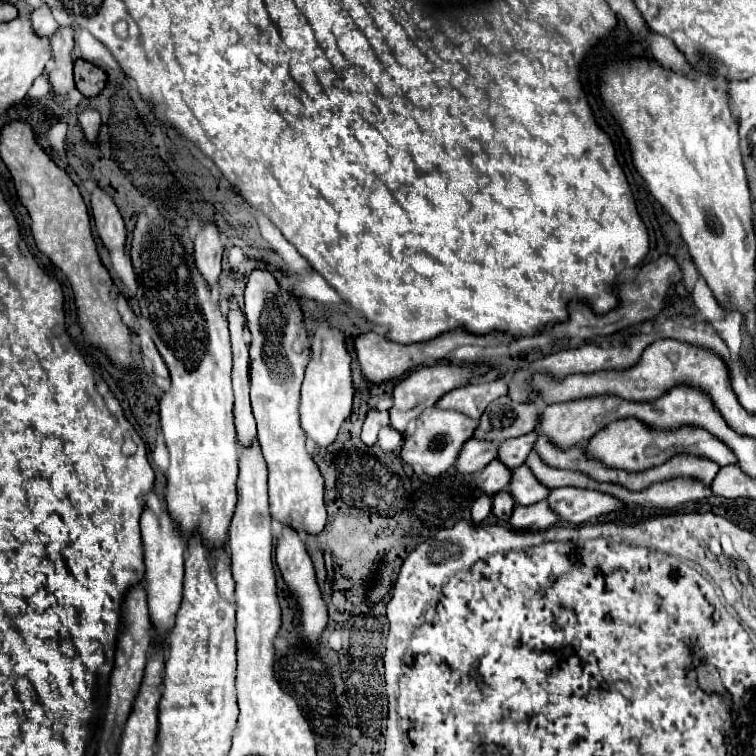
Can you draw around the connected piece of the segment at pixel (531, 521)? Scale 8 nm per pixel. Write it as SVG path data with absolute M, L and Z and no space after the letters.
M542 500L532 506L516 504L510 524L516 530L546 530L546 528L554 526L558 520L560 518L556 518L556 514L552 514L552 508L548 506L548 502Z

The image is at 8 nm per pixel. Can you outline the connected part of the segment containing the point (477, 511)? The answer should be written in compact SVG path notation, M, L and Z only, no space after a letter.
M482 494L482 496L474 502L474 506L472 506L472 522L474 522L474 524L482 522L482 520L490 514L490 510L492 510L490 506L492 506L492 496Z

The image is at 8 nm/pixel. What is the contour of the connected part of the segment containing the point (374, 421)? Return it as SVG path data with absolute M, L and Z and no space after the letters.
M368 410L366 414L366 420L364 420L364 426L362 426L362 442L366 446L374 446L376 440L378 440L378 432L380 428L388 426L390 420L388 420L388 412L386 410Z

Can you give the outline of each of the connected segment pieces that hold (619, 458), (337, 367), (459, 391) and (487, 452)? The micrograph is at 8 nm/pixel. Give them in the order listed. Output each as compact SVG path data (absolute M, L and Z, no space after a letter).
M622 418L608 424L608 428L600 430L600 434L594 434L590 438L590 442L586 444L586 450L590 458L600 458L604 464L612 468L622 468L632 472L660 466L680 452L690 452L690 454L710 458L720 466L736 464L736 456L732 454L732 450L728 450L728 446L724 446L724 442L720 442L718 438L712 438L708 430L696 430L696 426L684 426L684 430L652 430L636 418Z
M322 322L314 332L312 360L306 368L306 378L302 382L302 400L300 400L302 428L308 434L308 438L322 448L330 446L336 440L342 422L352 412L354 386L352 386L350 364L352 364L352 356L346 348L344 332L338 328L332 328L328 322Z
M504 378L456 388L444 398L440 398L438 406L468 414L470 418L478 420L480 414L486 410L486 406L500 396L508 396L508 382Z
M472 438L470 442L464 444L464 448L456 460L456 470L462 474L474 474L474 472L482 470L494 458L498 458L498 444L496 442Z

